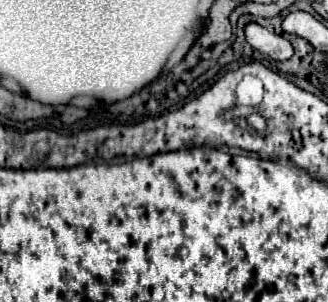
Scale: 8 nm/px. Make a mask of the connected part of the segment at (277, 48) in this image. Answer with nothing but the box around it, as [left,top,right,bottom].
[245,23,293,61]

